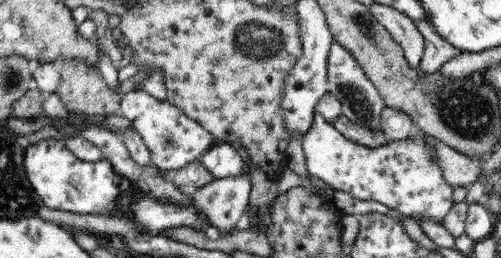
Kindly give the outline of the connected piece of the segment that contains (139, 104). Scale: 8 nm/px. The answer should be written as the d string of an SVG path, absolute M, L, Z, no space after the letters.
M132 90L121 94L120 108L120 115L132 121L134 130L142 136L150 149L153 163L162 170L178 170L192 160L200 159L214 139L200 123L188 118L168 101L160 102L154 99L146 91Z

